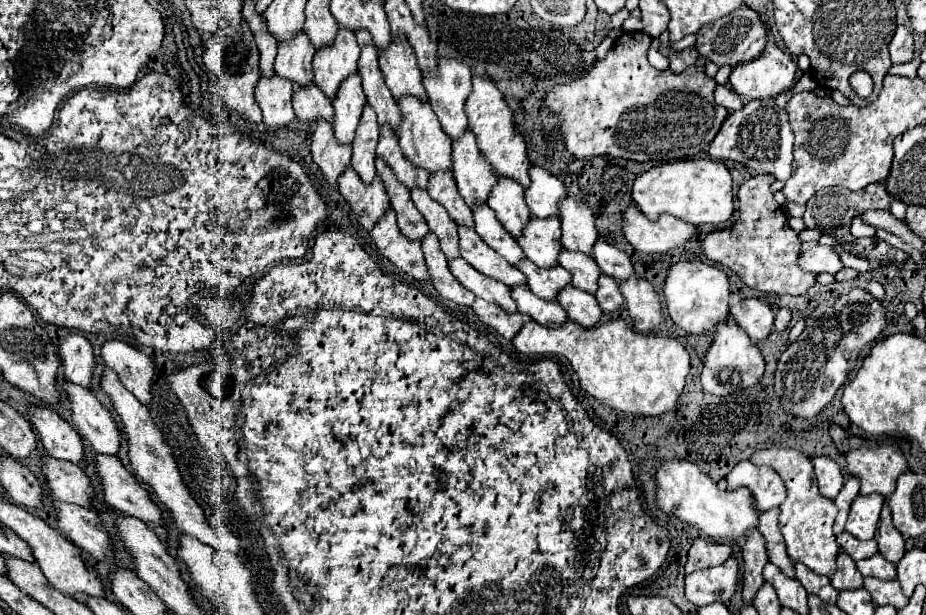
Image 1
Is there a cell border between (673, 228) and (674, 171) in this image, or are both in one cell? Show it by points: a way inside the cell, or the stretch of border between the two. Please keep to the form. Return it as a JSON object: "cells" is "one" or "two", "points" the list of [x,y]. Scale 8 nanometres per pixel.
{"cells":"two","points":[[631,202],[636,204],[638,209],[648,219],[658,220],[658,217],[661,217],[663,214],[670,214],[689,223],[689,225],[697,226]]}

